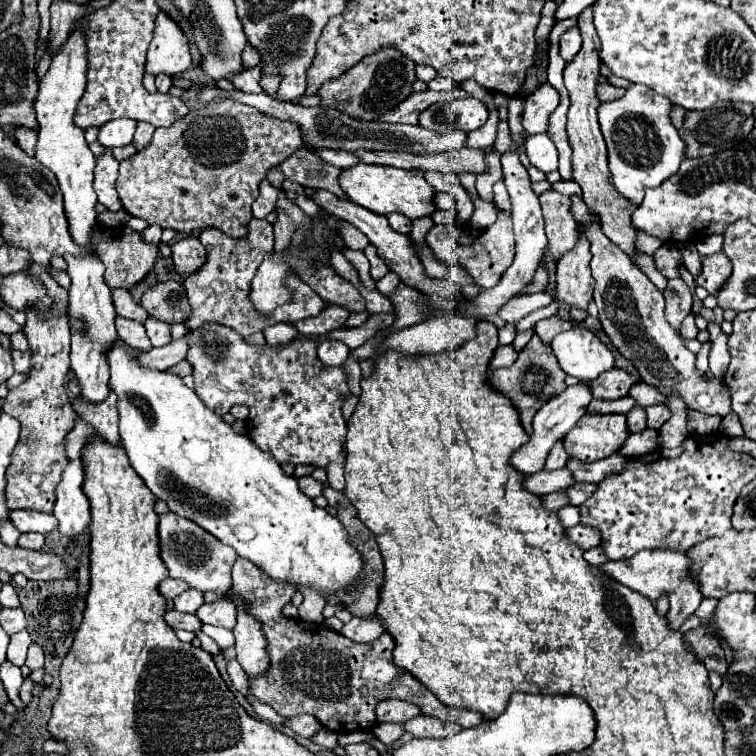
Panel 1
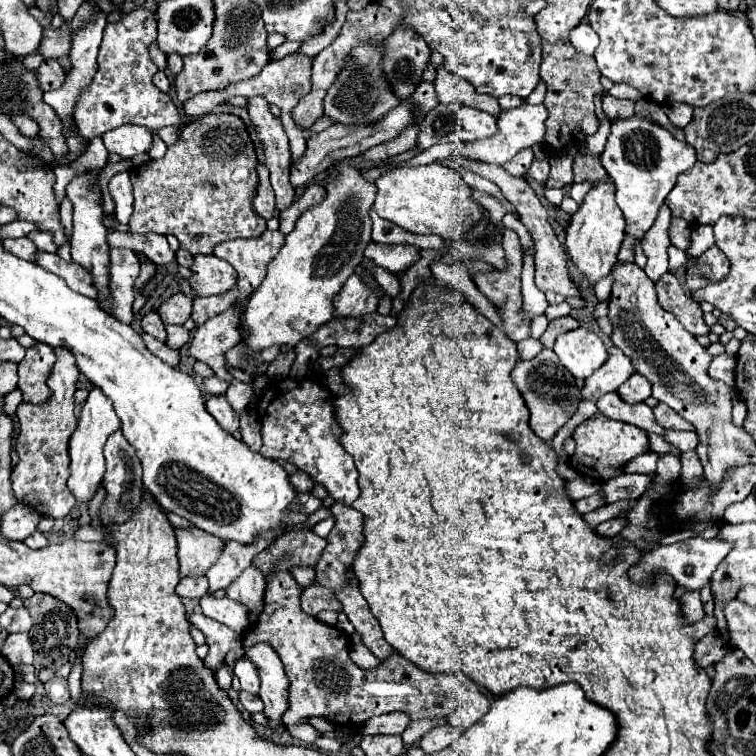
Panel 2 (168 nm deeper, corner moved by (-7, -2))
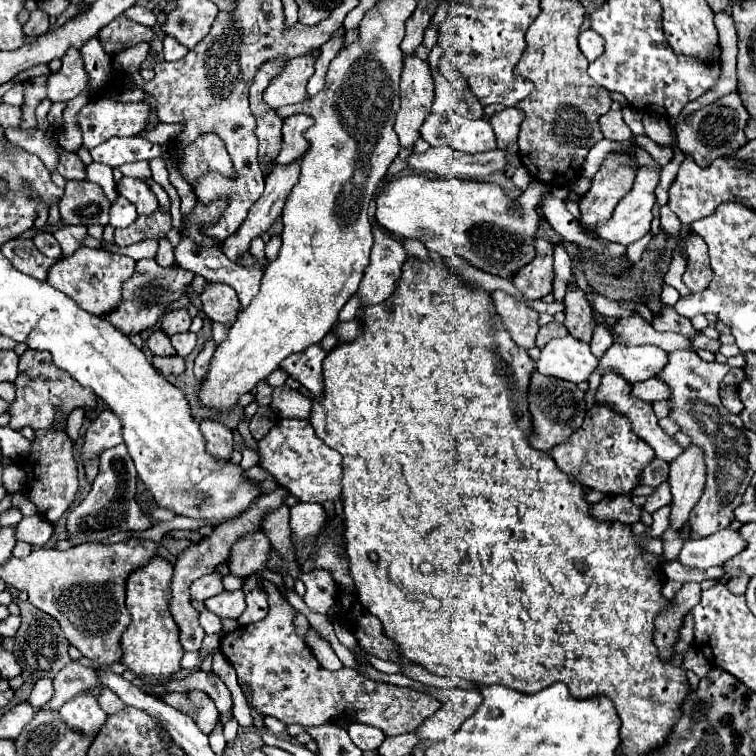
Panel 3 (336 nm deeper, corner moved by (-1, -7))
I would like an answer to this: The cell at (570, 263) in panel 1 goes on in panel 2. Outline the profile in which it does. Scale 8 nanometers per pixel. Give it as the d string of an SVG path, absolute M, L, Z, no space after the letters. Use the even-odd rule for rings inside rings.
M603 181L603 183L593 185L593 189L587 193L583 205L573 215L573 223L567 229L565 247L567 247L567 255L569 255L571 263L581 271L581 275L591 285L595 285L605 275L609 275L609 271L617 259L619 247L623 243L623 237L625 237L625 217L615 203L613 183Z

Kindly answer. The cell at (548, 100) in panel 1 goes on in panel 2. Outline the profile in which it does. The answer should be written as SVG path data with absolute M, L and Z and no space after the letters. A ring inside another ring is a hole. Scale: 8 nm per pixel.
M541 103L541 105L521 105L517 109L511 109L511 111L501 111L499 119L497 119L497 125L499 125L499 131L489 137L489 139L483 139L483 141L473 141L473 143L465 143L463 147L457 149L457 155L461 157L471 157L471 159L479 159L479 161L485 161L485 163L495 163L495 165L503 165L507 163L513 155L517 155L517 151L521 149L527 149L539 141L543 141L545 137L545 121L549 117L549 111L547 107Z

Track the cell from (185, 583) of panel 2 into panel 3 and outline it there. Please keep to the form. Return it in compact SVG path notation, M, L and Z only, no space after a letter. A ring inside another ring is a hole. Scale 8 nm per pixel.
M217 572L205 574L203 578L199 578L191 584L191 598L193 600L205 602L207 598L211 598L215 594L221 594L221 592L223 592L223 578Z

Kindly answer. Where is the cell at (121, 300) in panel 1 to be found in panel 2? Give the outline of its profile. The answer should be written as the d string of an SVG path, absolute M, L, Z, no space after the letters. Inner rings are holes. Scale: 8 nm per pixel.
M149 311L147 315L141 317L141 327L143 327L145 333L153 335L155 339L165 341L165 327L163 327L163 323L161 323L161 319L159 319L159 315L155 311Z

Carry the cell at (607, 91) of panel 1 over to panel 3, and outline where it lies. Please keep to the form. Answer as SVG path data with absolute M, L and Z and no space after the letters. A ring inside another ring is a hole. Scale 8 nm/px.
M609 110L605 116L599 118L599 126L601 126L601 132L605 138L609 140L629 140L633 134L629 130L629 126L623 122L623 116L621 112L613 112Z

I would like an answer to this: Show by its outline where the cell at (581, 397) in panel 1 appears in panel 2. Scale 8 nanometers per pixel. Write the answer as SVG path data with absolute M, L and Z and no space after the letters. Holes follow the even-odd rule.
M609 347L607 351L609 351L609 363L605 363L605 367L599 367L591 377L587 377L581 389L583 401L589 397L603 397L605 393L617 391L617 387L625 383L625 379L631 373L635 373L633 363L629 361L629 357L621 353L621 349Z

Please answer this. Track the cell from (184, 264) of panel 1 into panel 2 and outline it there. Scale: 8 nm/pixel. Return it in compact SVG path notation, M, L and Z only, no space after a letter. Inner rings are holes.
M193 255L189 285L197 295L219 295L235 283L235 273L229 263L215 255Z

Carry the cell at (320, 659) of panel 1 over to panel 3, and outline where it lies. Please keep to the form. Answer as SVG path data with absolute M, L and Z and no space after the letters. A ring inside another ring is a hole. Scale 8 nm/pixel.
M263 582L263 590L269 602L267 616L225 634L221 638L221 652L233 664L239 684L245 684L251 691L253 706L264 716L275 716L283 724L301 724L309 728L327 724L353 708L359 722L383 730L385 736L399 736L417 730L439 710L439 700L423 692L381 684L349 668L339 672L325 670L311 654L309 646L295 634L295 610L291 604L283 600L271 582Z

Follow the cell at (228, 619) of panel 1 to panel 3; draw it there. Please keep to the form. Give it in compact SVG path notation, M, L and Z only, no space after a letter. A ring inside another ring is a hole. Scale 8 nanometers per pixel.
M235 590L235 592L221 592L209 600L205 600L207 610L215 612L221 618L237 618L243 614L243 610L247 608L245 604L245 594L243 590Z

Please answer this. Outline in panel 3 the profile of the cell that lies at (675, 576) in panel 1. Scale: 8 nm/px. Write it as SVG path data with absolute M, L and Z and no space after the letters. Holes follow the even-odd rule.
M719 530L707 538L699 540L685 540L679 562L687 568L711 568L711 566L721 566L727 562L731 556L739 554L745 550L747 540L739 534L739 530Z

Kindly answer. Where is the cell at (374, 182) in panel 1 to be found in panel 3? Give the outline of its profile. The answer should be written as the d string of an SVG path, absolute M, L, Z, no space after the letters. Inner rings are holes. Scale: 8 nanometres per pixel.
M409 174L401 178L389 180L385 190L377 198L377 222L387 228L389 232L403 236L403 238L417 238L421 240L427 250L439 256L459 256L467 260L471 266L497 274L501 278L511 280L523 266L533 262L535 258L535 234L539 230L541 216L537 214L537 202L549 188L545 184L533 182L523 196L509 198L505 190L491 182L475 182L475 180L457 180L457 178L445 178L445 180L429 180L421 174Z

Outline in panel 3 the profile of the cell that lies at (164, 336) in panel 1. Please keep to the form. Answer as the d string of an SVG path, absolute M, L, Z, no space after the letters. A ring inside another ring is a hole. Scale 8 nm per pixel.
M181 332L179 336L171 338L171 344L173 344L173 348L177 350L179 356L191 354L191 350L195 348L195 342L197 342L197 336L193 332Z

